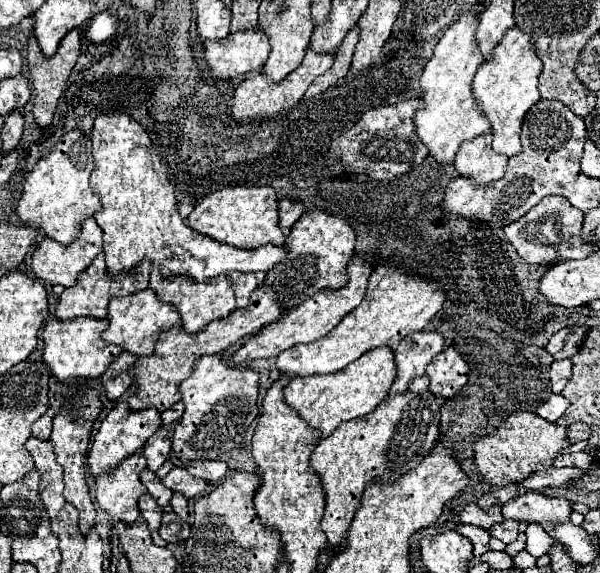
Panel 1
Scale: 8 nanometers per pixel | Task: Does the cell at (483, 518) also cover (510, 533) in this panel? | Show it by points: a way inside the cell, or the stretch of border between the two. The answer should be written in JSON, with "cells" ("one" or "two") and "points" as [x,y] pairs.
{"cells":"two","points":[[489,531],[491,530],[491,527],[494,527],[496,524],[503,523],[505,519]]}

